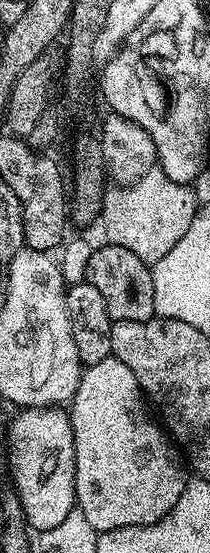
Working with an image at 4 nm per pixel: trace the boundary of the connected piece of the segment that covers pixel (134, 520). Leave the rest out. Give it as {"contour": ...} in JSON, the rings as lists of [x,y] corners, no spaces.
{"contour":[[[111,356],[100,359],[100,363],[95,365],[85,366],[74,400],[69,402],[68,412],[76,459],[74,500],[84,519],[92,523],[96,532],[100,534],[116,531],[120,527],[151,525],[164,519],[164,515],[176,507],[176,499],[184,495],[188,480],[187,466],[163,426],[155,418],[155,422],[150,418],[151,410],[147,398],[136,383],[136,375],[132,375],[132,371],[128,371],[120,359]]]}

